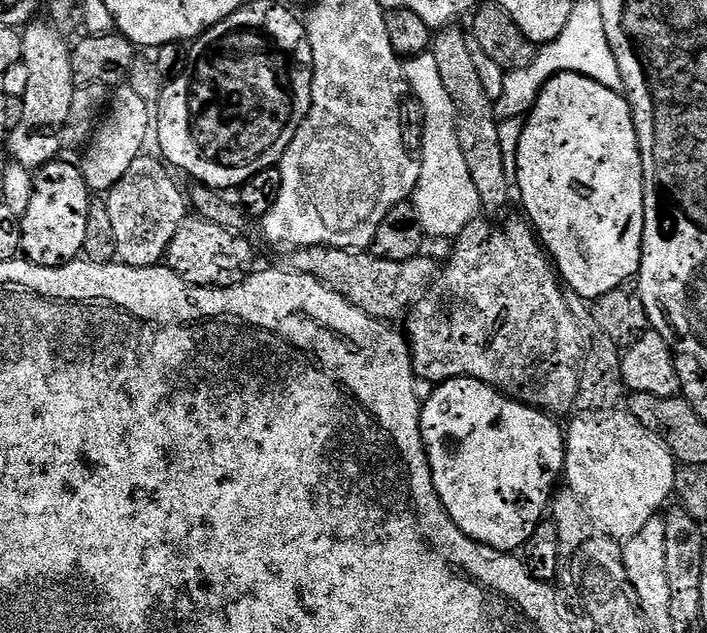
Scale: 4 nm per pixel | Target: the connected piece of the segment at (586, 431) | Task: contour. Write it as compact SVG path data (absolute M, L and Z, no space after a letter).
M613 410L607 414L588 414L582 420L576 420L569 428L566 428L566 439L564 441L564 470L562 473L563 479L568 479L566 484L567 491L572 492L573 495L578 497L584 505L588 508L588 513L592 515L593 520L600 525L601 528L606 530L609 538L623 542L634 538L634 534L638 534L638 530L642 530L642 526L646 526L646 522L657 519L660 507L667 502L668 499L673 499L676 491L676 470L678 461L672 452L669 450L668 445L664 443L663 439L657 433L646 430L646 426L642 426L642 422L638 422L638 418L634 418L631 412L627 410Z

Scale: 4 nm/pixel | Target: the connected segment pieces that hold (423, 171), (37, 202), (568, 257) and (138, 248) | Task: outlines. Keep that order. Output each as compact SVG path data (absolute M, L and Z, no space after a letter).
M431 52L405 59L401 68L409 91L416 96L422 110L419 180L412 195L412 205L425 235L452 240L469 222L477 219L482 210L474 182L470 181L470 170L458 146L453 96L443 85L438 62Z
M48 162L35 173L33 194L26 214L20 217L20 250L23 259L28 259L36 268L60 268L77 259L88 240L88 199L90 193L79 167L63 168L57 162Z
M563 72L550 78L524 121L517 150L516 188L524 203L523 215L530 221L559 279L585 302L595 302L610 294L610 290L625 287L628 279L639 273L644 175L632 106L621 93L577 72Z
M141 154L106 196L106 200L109 200L108 224L112 227L112 240L116 243L117 254L120 255L117 256L119 263L128 264L131 268L157 267L167 257L170 242L174 242L174 234L178 234L190 212L190 204L185 193L184 196L180 193L179 186L168 177L169 169L155 155L153 156Z

